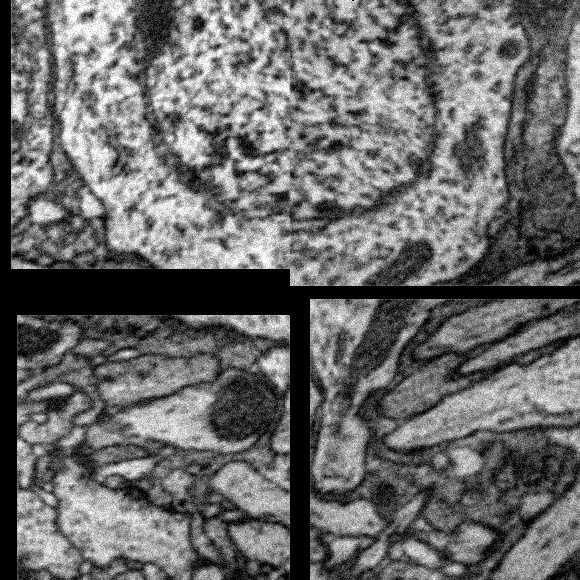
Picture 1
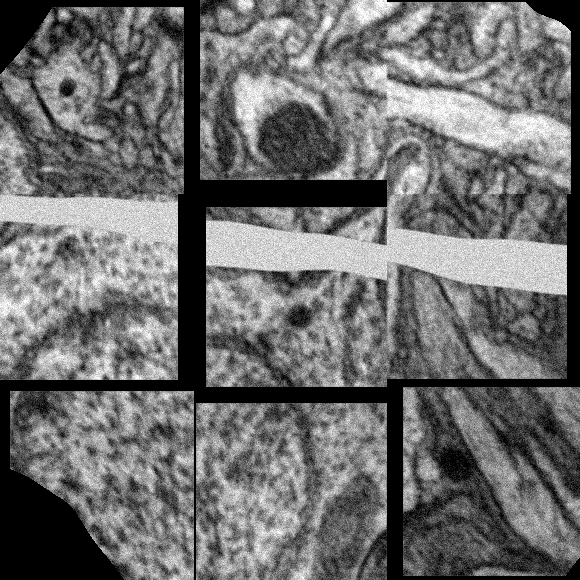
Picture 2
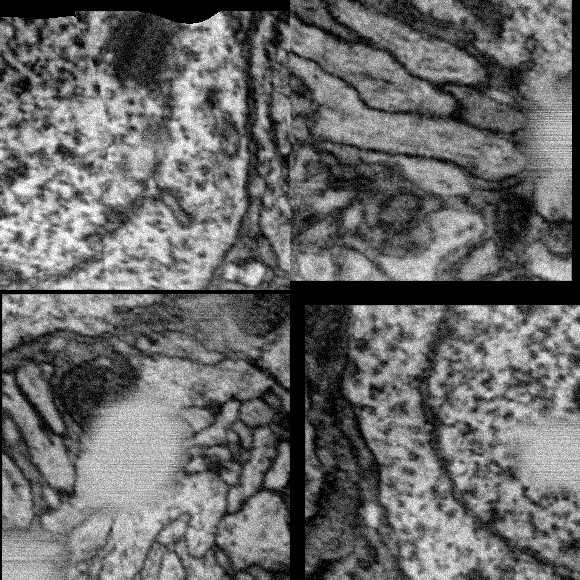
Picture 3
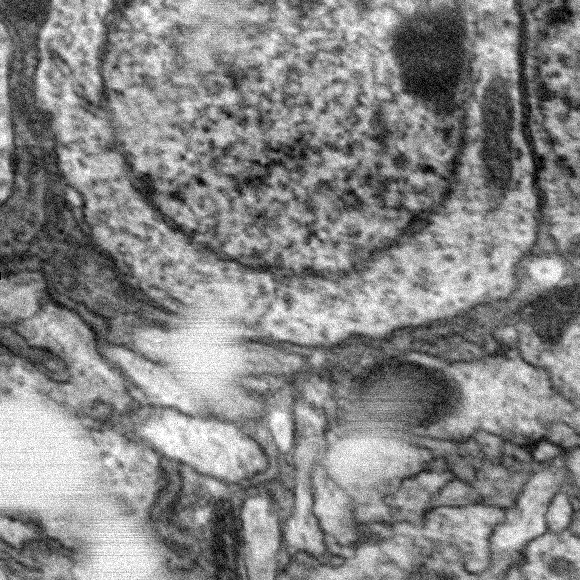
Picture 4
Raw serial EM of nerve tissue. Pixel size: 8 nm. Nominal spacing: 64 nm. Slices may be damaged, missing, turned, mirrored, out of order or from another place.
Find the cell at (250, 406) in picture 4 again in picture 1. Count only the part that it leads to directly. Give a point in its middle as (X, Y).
(419, 391)

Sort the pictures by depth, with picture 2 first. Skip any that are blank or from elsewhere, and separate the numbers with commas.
2, 1, 3, 4

